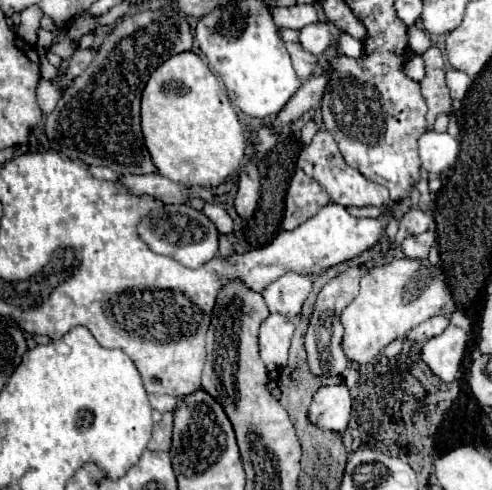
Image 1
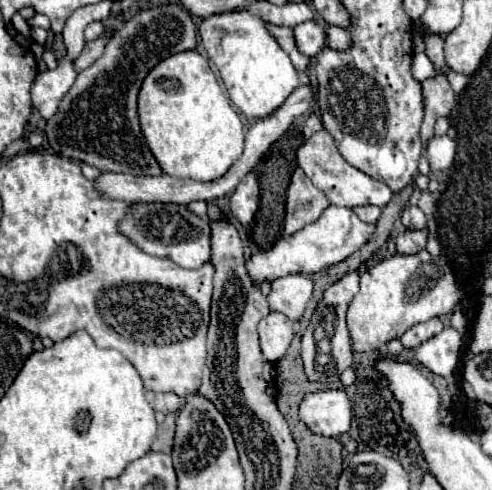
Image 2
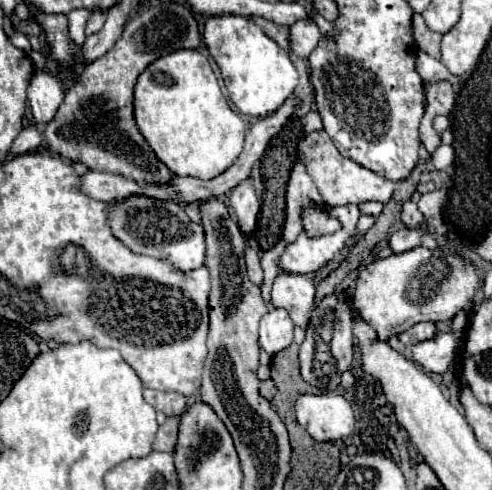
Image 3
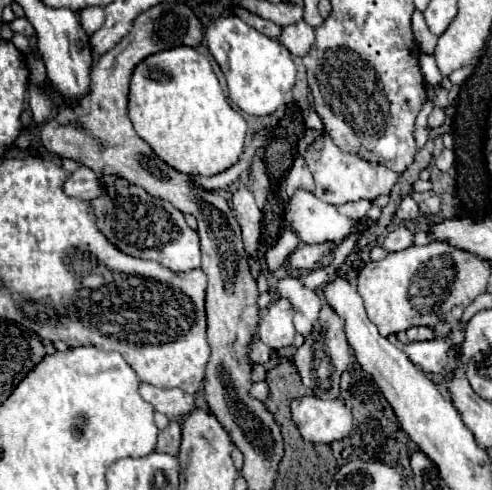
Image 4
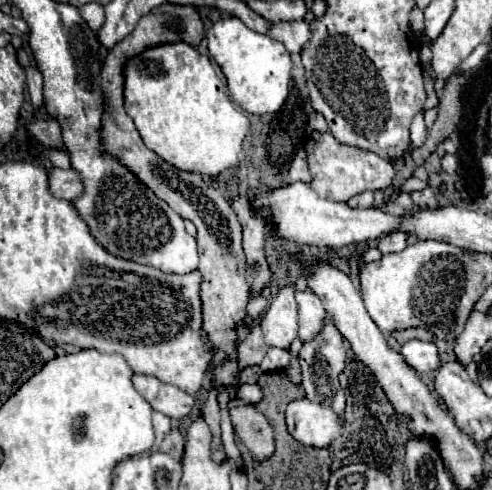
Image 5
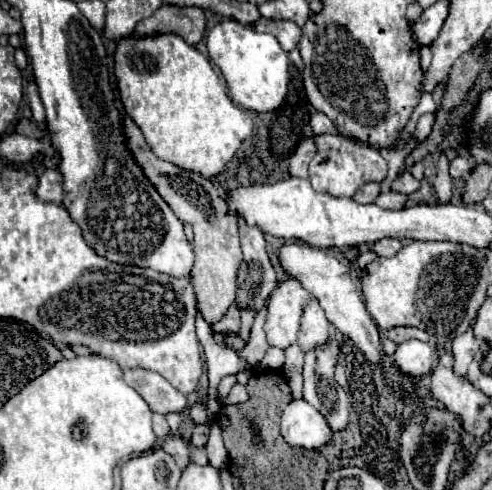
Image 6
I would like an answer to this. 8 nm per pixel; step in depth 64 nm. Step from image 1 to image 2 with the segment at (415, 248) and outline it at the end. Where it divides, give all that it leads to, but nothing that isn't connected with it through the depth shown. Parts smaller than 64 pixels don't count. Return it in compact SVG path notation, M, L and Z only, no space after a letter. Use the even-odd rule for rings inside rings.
M406 230L396 238L396 250L398 254L412 256L416 252L422 252L428 242L428 232L426 230Z

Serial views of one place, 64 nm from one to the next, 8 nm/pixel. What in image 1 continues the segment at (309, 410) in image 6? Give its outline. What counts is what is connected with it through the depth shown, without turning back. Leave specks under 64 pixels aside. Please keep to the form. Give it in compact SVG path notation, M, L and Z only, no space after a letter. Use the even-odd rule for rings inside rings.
M346 384L322 386L312 398L310 420L324 430L342 432L348 426L350 410L352 410L352 398Z

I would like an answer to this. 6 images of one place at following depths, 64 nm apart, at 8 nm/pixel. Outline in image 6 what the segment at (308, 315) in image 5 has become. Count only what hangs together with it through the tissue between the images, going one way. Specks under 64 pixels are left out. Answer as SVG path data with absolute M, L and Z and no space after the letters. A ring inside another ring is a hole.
M312 298L302 312L302 326L298 332L298 344L304 352L322 346L330 336L330 322L324 316L318 300Z

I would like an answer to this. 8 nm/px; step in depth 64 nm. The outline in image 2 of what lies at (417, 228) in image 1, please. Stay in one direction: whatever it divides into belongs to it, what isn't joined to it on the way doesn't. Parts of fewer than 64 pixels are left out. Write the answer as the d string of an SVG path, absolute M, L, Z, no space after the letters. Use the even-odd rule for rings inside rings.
M406 206L402 214L402 224L406 230L424 230L426 228L426 214L418 206Z

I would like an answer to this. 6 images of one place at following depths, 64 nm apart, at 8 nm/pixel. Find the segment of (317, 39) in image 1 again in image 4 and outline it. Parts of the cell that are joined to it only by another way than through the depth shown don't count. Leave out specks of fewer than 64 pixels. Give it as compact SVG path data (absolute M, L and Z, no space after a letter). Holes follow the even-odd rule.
M304 20L284 26L282 28L282 36L280 42L294 54L294 56L306 56L308 50L312 48L312 44L316 42L316 34L314 28L308 26Z

